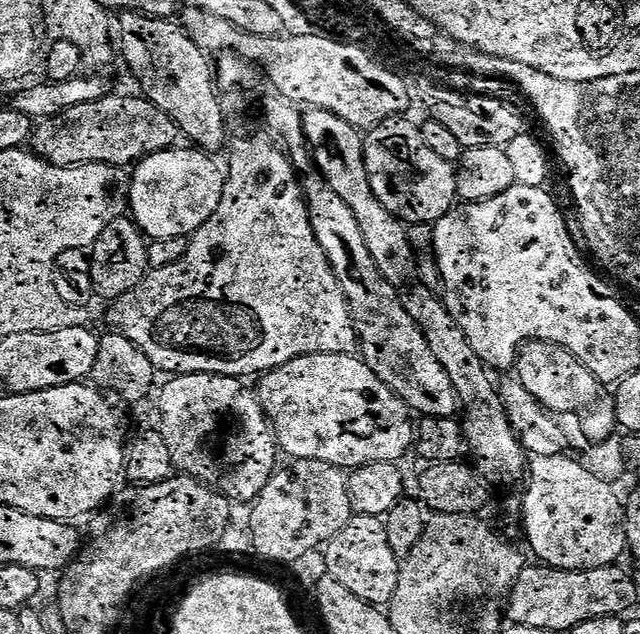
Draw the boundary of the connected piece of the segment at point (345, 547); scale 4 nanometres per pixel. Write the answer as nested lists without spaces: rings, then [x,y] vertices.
[[[355,514],[336,534],[324,545],[326,552],[326,569],[328,575],[340,582],[344,590],[352,590],[356,598],[375,606],[389,605],[396,592],[400,559],[393,553],[388,542],[386,521],[381,516],[359,516]]]

